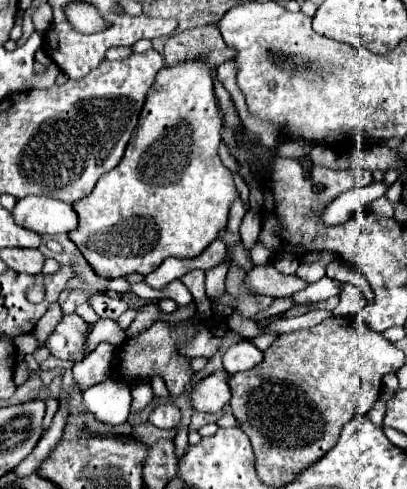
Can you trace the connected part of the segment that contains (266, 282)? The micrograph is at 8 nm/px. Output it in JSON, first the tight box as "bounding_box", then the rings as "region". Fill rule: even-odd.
{"bounding_box":[244,264,306,298],"region":[[[272,264],[252,268],[244,276],[244,284],[248,292],[252,294],[262,294],[262,296],[272,296],[272,298],[292,296],[292,292],[298,292],[300,288],[306,286],[306,282],[300,280],[298,276],[280,274]]]}

